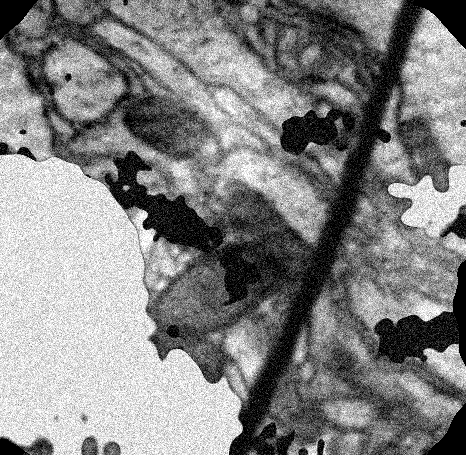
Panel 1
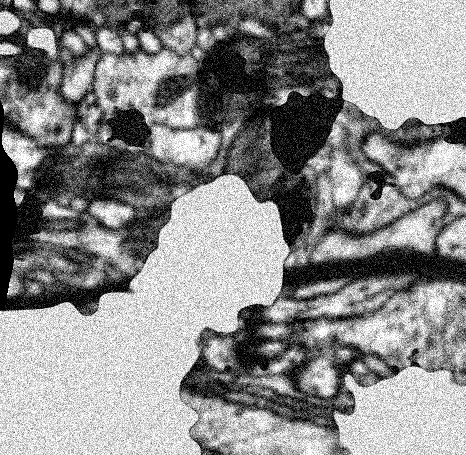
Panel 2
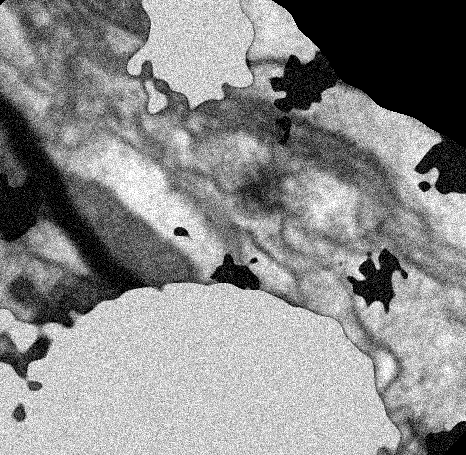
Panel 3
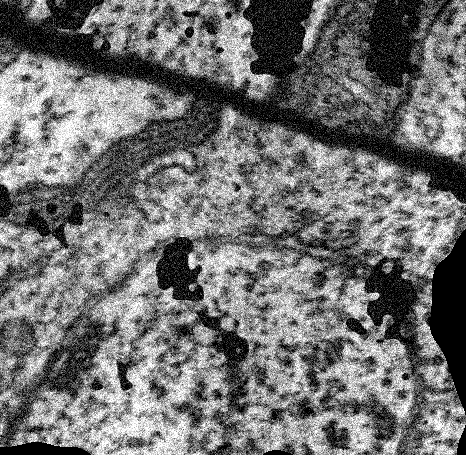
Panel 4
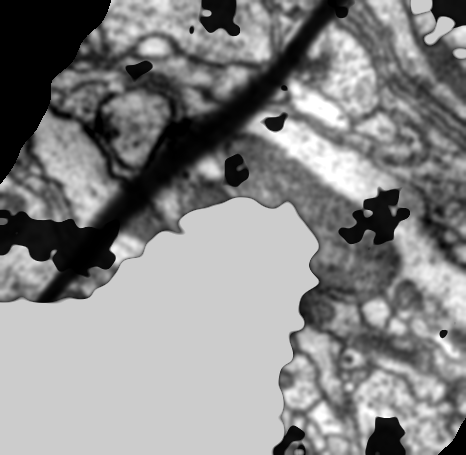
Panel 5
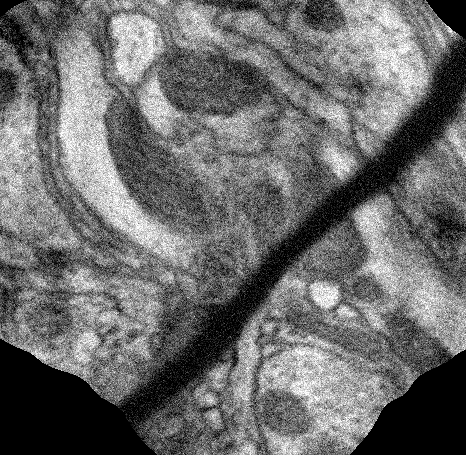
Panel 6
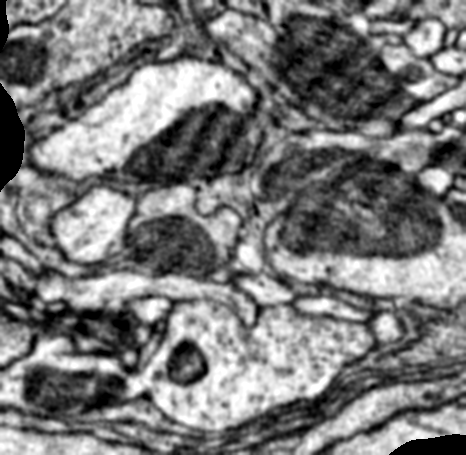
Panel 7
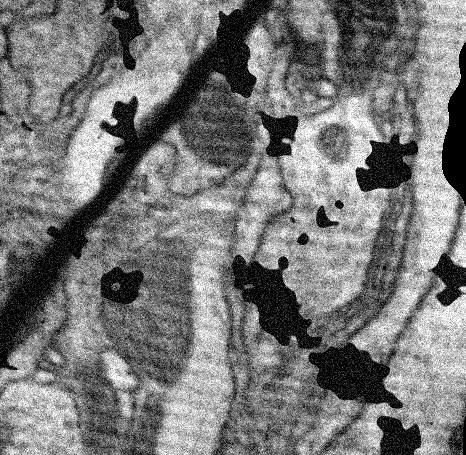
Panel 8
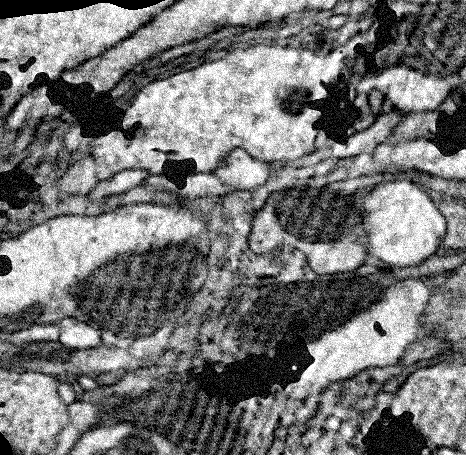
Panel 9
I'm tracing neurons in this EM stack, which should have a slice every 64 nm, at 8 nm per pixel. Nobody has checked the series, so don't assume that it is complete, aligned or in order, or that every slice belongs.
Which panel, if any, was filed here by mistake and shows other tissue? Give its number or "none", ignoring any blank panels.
4

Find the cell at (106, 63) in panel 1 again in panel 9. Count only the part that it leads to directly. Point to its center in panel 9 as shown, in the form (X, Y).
(405, 225)

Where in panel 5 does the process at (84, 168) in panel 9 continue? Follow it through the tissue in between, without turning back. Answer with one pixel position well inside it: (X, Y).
(379, 127)

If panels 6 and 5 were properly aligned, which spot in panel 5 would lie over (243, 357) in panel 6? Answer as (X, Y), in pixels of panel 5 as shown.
(333, 394)

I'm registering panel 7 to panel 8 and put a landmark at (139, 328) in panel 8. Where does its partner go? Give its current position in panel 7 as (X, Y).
(383, 199)

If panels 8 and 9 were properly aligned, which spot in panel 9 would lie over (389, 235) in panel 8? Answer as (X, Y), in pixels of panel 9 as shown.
(195, 56)

